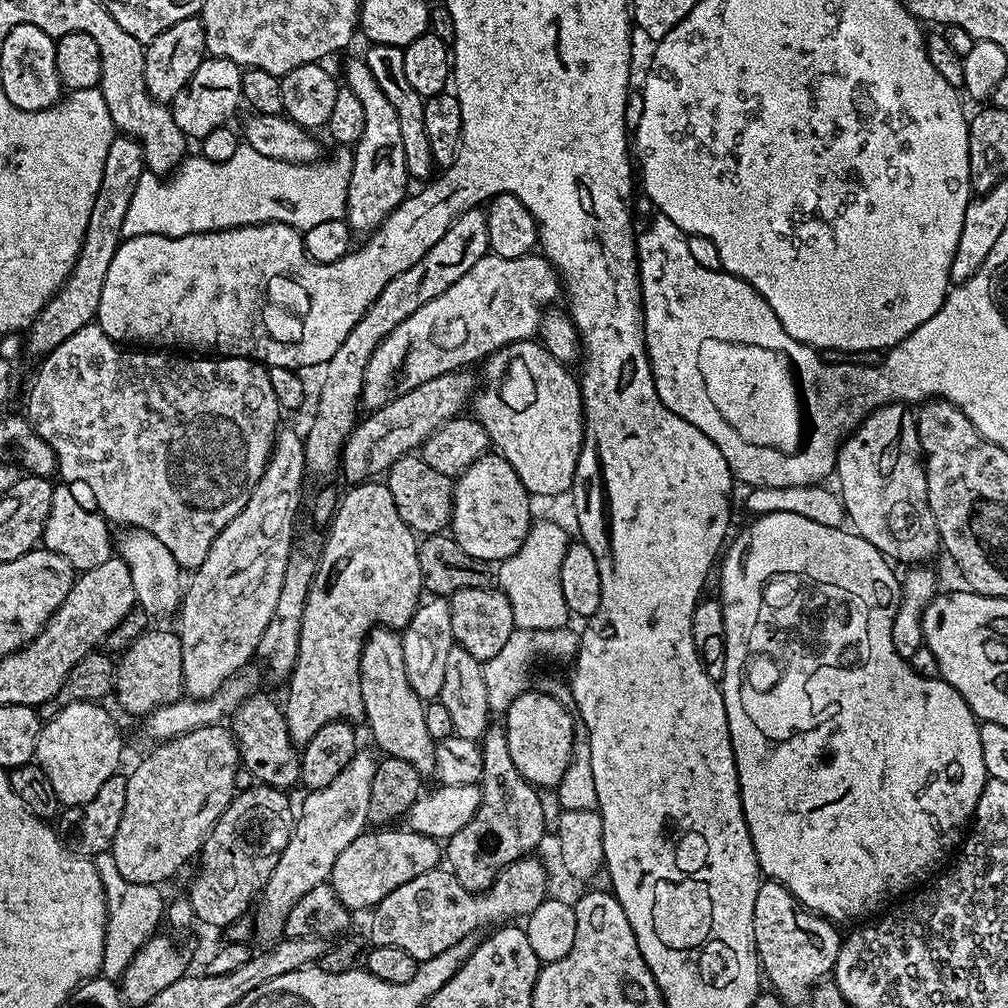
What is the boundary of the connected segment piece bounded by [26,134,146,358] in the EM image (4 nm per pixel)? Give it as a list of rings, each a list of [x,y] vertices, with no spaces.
[[[123,134],[113,135],[110,150],[106,150],[106,162],[102,166],[102,182],[98,182],[98,194],[90,210],[84,241],[80,247],[80,256],[72,272],[64,280],[64,285],[42,305],[40,313],[26,329],[26,352],[35,358],[43,358],[54,351],[70,334],[82,330],[82,326],[96,319],[98,302],[102,302],[102,282],[106,282],[106,270],[118,250],[122,239],[122,222],[125,222],[126,210],[138,182],[146,171],[144,155],[139,140]]]

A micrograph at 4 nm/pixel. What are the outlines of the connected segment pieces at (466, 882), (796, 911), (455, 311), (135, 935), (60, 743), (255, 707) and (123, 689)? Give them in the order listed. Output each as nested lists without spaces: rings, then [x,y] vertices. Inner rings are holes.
[[[489,723],[482,739],[482,778],[478,814],[446,841],[446,864],[468,892],[484,894],[504,868],[533,855],[546,832],[542,814],[541,793],[528,783],[514,766],[510,748],[506,746],[503,723]]]
[[[765,879],[754,902],[754,942],[760,955],[763,975],[772,983],[771,991],[784,1001],[785,1005],[800,1004],[809,999],[813,985],[823,981],[824,976],[836,967],[838,950],[842,939],[833,921],[809,912],[800,904],[786,886],[776,880]]]
[[[529,254],[518,258],[502,258],[501,256],[486,255],[450,290],[442,290],[438,298],[430,298],[406,322],[394,326],[390,334],[384,336],[384,340],[370,354],[370,358],[364,367],[364,381],[362,382],[362,394],[360,403],[365,409],[375,410],[394,402],[402,394],[430,382],[430,378],[438,378],[447,372],[458,372],[467,369],[467,364],[483,361],[492,355],[497,348],[505,348],[507,344],[513,344],[519,340],[531,340],[540,331],[540,318],[549,306],[561,299],[562,285],[550,261],[543,254]]]
[[[111,854],[95,857],[98,878],[102,878],[102,890],[106,894],[106,910],[108,921],[106,922],[106,934],[104,938],[104,967],[103,975],[108,978],[119,978],[130,966],[134,954],[144,943],[157,935],[156,928],[166,916],[166,900],[160,897],[161,889],[154,884],[139,884],[138,882],[126,882],[122,878],[118,866],[114,863]]]
[[[83,700],[66,706],[54,718],[43,721],[38,734],[35,763],[50,778],[54,794],[61,805],[84,805],[101,789],[102,782],[121,771],[120,755],[124,744],[110,713],[100,702]]]
[[[263,690],[245,697],[230,717],[232,735],[236,737],[236,744],[240,747],[240,763],[243,771],[253,776],[252,780],[270,787],[292,790],[300,784],[300,752],[297,745],[290,738],[290,730],[286,726],[283,707],[275,704]]]
[[[146,631],[119,653],[114,677],[114,697],[116,696],[117,702],[130,715],[147,717],[155,708],[160,708],[163,704],[173,704],[181,699],[183,692],[182,642],[175,631]]]

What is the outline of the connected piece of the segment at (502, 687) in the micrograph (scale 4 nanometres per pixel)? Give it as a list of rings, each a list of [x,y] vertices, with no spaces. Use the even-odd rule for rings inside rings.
[[[558,626],[554,630],[526,630],[516,628],[511,632],[509,641],[502,646],[494,656],[483,661],[482,670],[486,696],[488,698],[489,711],[491,713],[503,714],[507,712],[510,702],[526,691],[525,684],[530,676],[532,664],[538,656],[544,655],[548,658],[571,659],[579,648],[579,635],[564,626]]]

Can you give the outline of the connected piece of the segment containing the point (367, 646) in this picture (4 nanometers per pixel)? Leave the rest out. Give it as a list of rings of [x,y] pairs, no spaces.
[[[377,626],[364,639],[360,655],[363,719],[368,720],[368,728],[384,756],[402,758],[402,762],[410,762],[421,777],[428,778],[436,771],[436,741],[430,738],[430,730],[426,730],[425,701],[414,694],[406,678],[400,637],[399,631]]]

